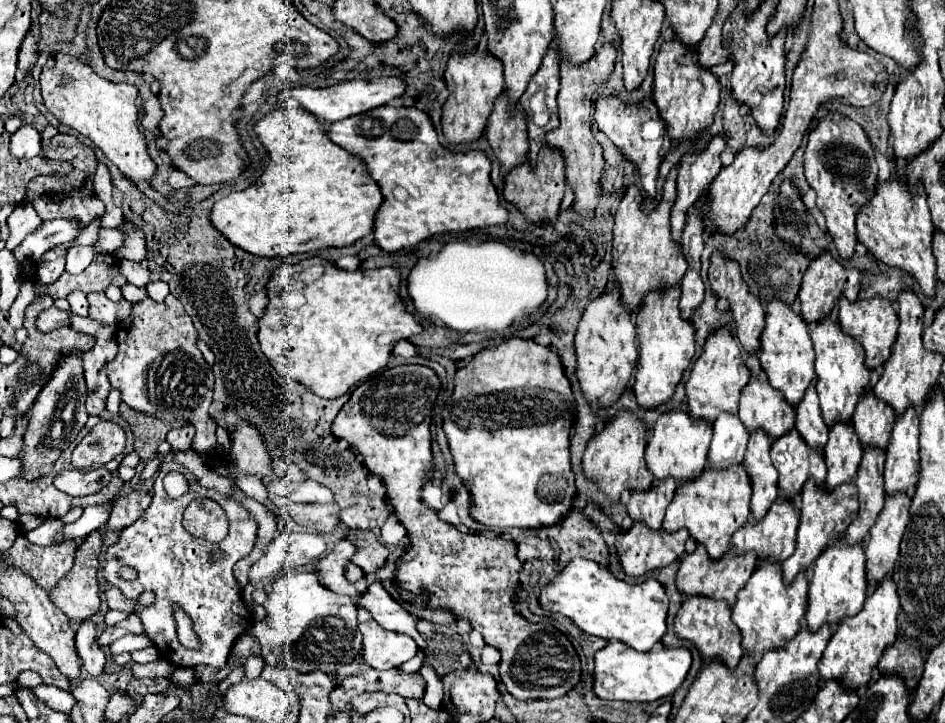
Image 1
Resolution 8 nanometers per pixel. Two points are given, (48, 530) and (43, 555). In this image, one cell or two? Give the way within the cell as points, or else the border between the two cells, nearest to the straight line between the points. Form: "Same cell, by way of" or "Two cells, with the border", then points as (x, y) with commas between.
Two cells, with the border (25, 531), (26, 538), (28, 538), (30, 542), (33, 542), (34, 544), (40, 546), (54, 547), (64, 545), (65, 543), (73, 542), (76, 540)

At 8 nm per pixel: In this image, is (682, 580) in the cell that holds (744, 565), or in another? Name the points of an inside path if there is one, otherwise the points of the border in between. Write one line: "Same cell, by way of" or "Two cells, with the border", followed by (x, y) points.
Same cell, by way of (705, 567)

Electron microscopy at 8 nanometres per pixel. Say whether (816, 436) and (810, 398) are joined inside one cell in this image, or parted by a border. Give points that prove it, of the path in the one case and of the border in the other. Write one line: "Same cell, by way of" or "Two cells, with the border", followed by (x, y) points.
Same cell, by way of (810, 432), (802, 411)

